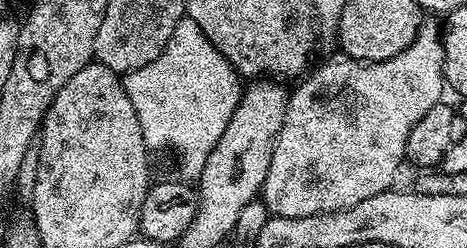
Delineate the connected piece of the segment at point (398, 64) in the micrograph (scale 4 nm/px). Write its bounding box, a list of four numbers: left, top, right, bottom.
[262,20,446,217]

